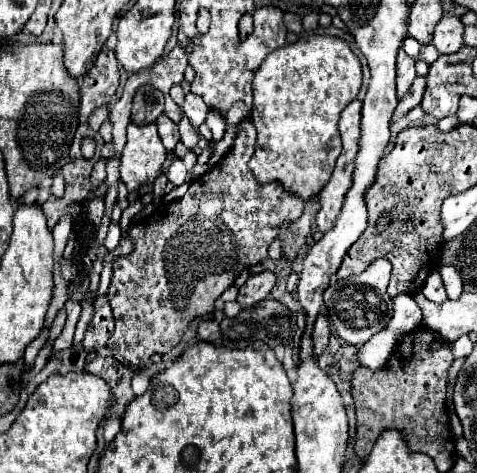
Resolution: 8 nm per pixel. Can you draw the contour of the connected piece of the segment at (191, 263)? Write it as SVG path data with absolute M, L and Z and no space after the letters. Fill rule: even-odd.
M248 117L240 121L234 145L226 157L208 173L196 177L184 197L172 201L170 205L158 205L152 215L130 227L128 235L134 243L134 249L130 255L118 257L114 261L112 281L108 287L116 329L106 347L120 363L142 367L154 353L172 351L180 343L192 319L212 313L214 301L222 295L222 291L226 291L244 269L258 265L268 257L268 247L276 239L280 225L302 215L302 199L290 195L290 191L280 187L280 183L258 187L258 181L248 167L256 143L256 131L252 125L254 123L250 123Z

